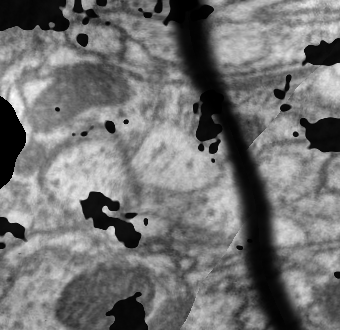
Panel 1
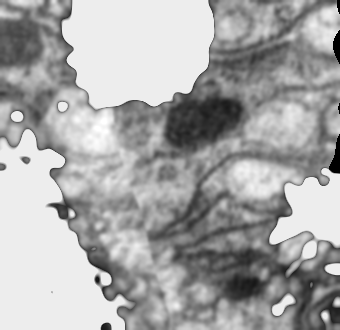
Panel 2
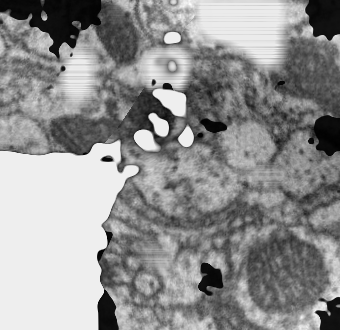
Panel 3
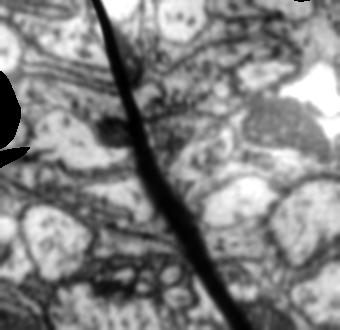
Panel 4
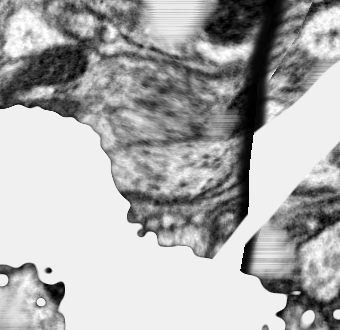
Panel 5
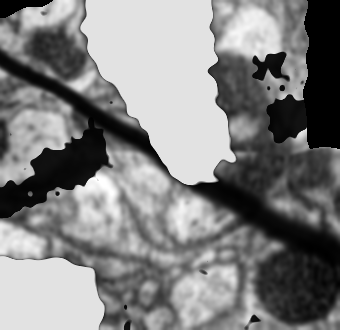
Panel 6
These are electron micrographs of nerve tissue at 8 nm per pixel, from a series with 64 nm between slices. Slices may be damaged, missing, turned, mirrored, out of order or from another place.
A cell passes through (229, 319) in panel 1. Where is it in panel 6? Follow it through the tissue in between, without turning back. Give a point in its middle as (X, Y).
(202, 296)

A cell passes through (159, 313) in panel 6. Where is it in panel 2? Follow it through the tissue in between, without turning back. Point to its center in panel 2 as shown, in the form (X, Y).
(203, 293)

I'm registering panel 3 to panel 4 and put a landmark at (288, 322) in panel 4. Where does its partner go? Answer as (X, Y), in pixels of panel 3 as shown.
(312, 253)

